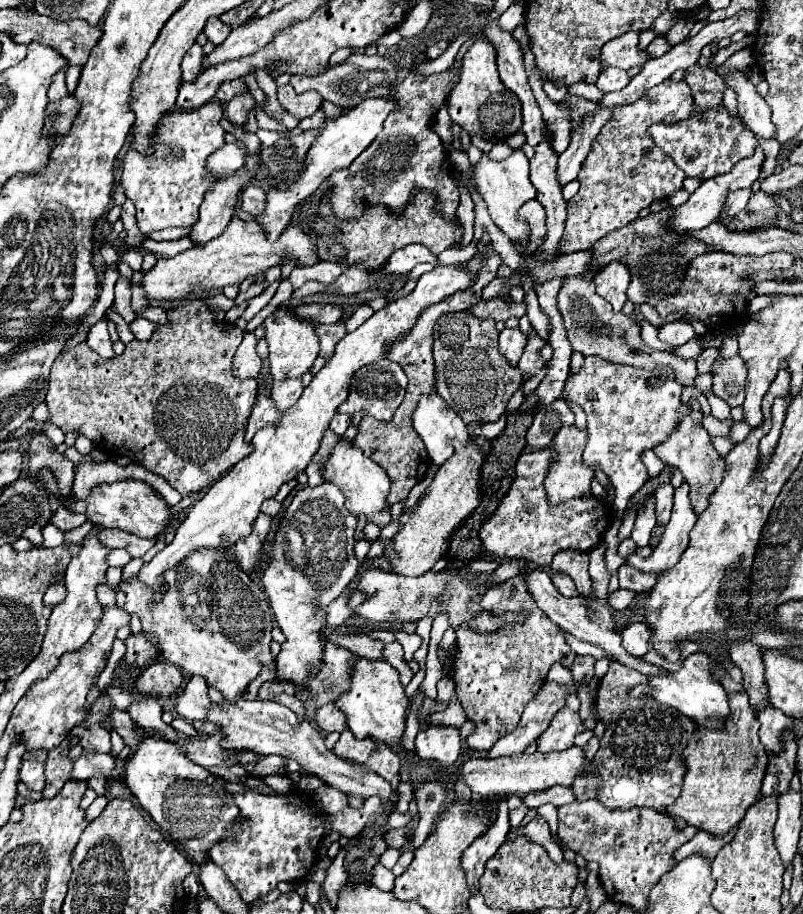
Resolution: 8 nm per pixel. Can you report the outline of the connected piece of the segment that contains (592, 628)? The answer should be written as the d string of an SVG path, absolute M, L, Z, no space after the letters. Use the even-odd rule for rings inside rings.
M603 543L597 545L597 547L593 547L591 553L587 553L587 555L589 555L589 575L591 575L591 581L593 581L593 587L591 587L593 591L591 591L589 599L587 599L587 597L581 597L581 595L579 595L579 597L571 597L571 599L559 595L557 587L551 583L549 573L545 573L545 571L531 571L531 573L529 573L529 579L527 579L527 589L531 591L531 595L533 595L533 599L537 601L539 609L543 609L543 611L547 613L547 617L549 617L555 625L559 625L563 631L575 635L579 641L587 641L587 643L591 643L591 645L601 647L601 649L603 649L605 653L609 653L615 661L619 661L619 663L623 663L625 667L635 669L635 671L639 671L639 673L643 673L643 675L653 675L653 677L655 677L655 675L667 675L665 669L647 663L643 657L633 657L633 655L629 655L629 653L621 647L621 643L619 643L619 637L621 637L621 635L619 635L619 631L617 631L615 617L611 615L609 605L607 605L609 573L607 573L607 567L605 567L605 557L603 557L603 553L605 553L605 545L603 545Z

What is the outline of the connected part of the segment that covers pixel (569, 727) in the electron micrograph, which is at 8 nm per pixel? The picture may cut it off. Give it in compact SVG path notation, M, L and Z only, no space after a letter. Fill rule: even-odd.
M563 707L559 715L555 715L549 723L549 727L539 735L537 739L537 751L539 753L551 753L551 751L565 751L573 747L575 737L581 733L581 717L577 711L571 711Z

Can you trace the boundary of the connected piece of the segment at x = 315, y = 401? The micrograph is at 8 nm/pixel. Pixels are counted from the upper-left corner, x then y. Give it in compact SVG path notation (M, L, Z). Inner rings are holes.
M467 263L435 267L431 273L425 273L417 279L417 285L409 295L389 303L381 311L375 311L371 319L367 319L355 331L347 333L335 345L335 355L303 389L299 401L283 413L279 425L265 427L263 431L255 433L251 441L253 443L251 455L239 461L225 477L215 481L203 493L203 497L189 509L187 519L175 531L175 539L163 551L159 551L149 563L143 563L143 567L137 573L137 579L149 589L153 589L153 603L161 601L163 593L167 591L163 573L169 571L171 567L177 567L179 561L185 559L189 553L199 549L229 549L239 537L251 533L251 527L255 517L259 515L261 503L269 497L275 497L279 487L285 481L295 479L307 467L311 457L317 453L323 433L329 427L329 421L333 419L339 403L347 399L351 375L359 367L383 359L385 357L383 347L399 339L403 333L411 331L411 327L415 325L415 319L425 307L439 303L441 299L453 295L455 291L463 291L471 287L471 283L475 283L475 275L469 273Z

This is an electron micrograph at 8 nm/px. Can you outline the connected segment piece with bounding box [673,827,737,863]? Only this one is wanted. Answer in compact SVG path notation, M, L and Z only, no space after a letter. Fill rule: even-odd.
M734 827L723 837L715 837L715 835L709 835L709 833L705 833L705 831L699 831L691 841L687 841L685 845L681 845L681 847L675 851L673 857L678 863L682 859L693 855L693 853L699 853L701 857L705 857L705 859L711 861L711 859L717 855L717 851L719 851L727 841L733 839L736 831L737 827Z

